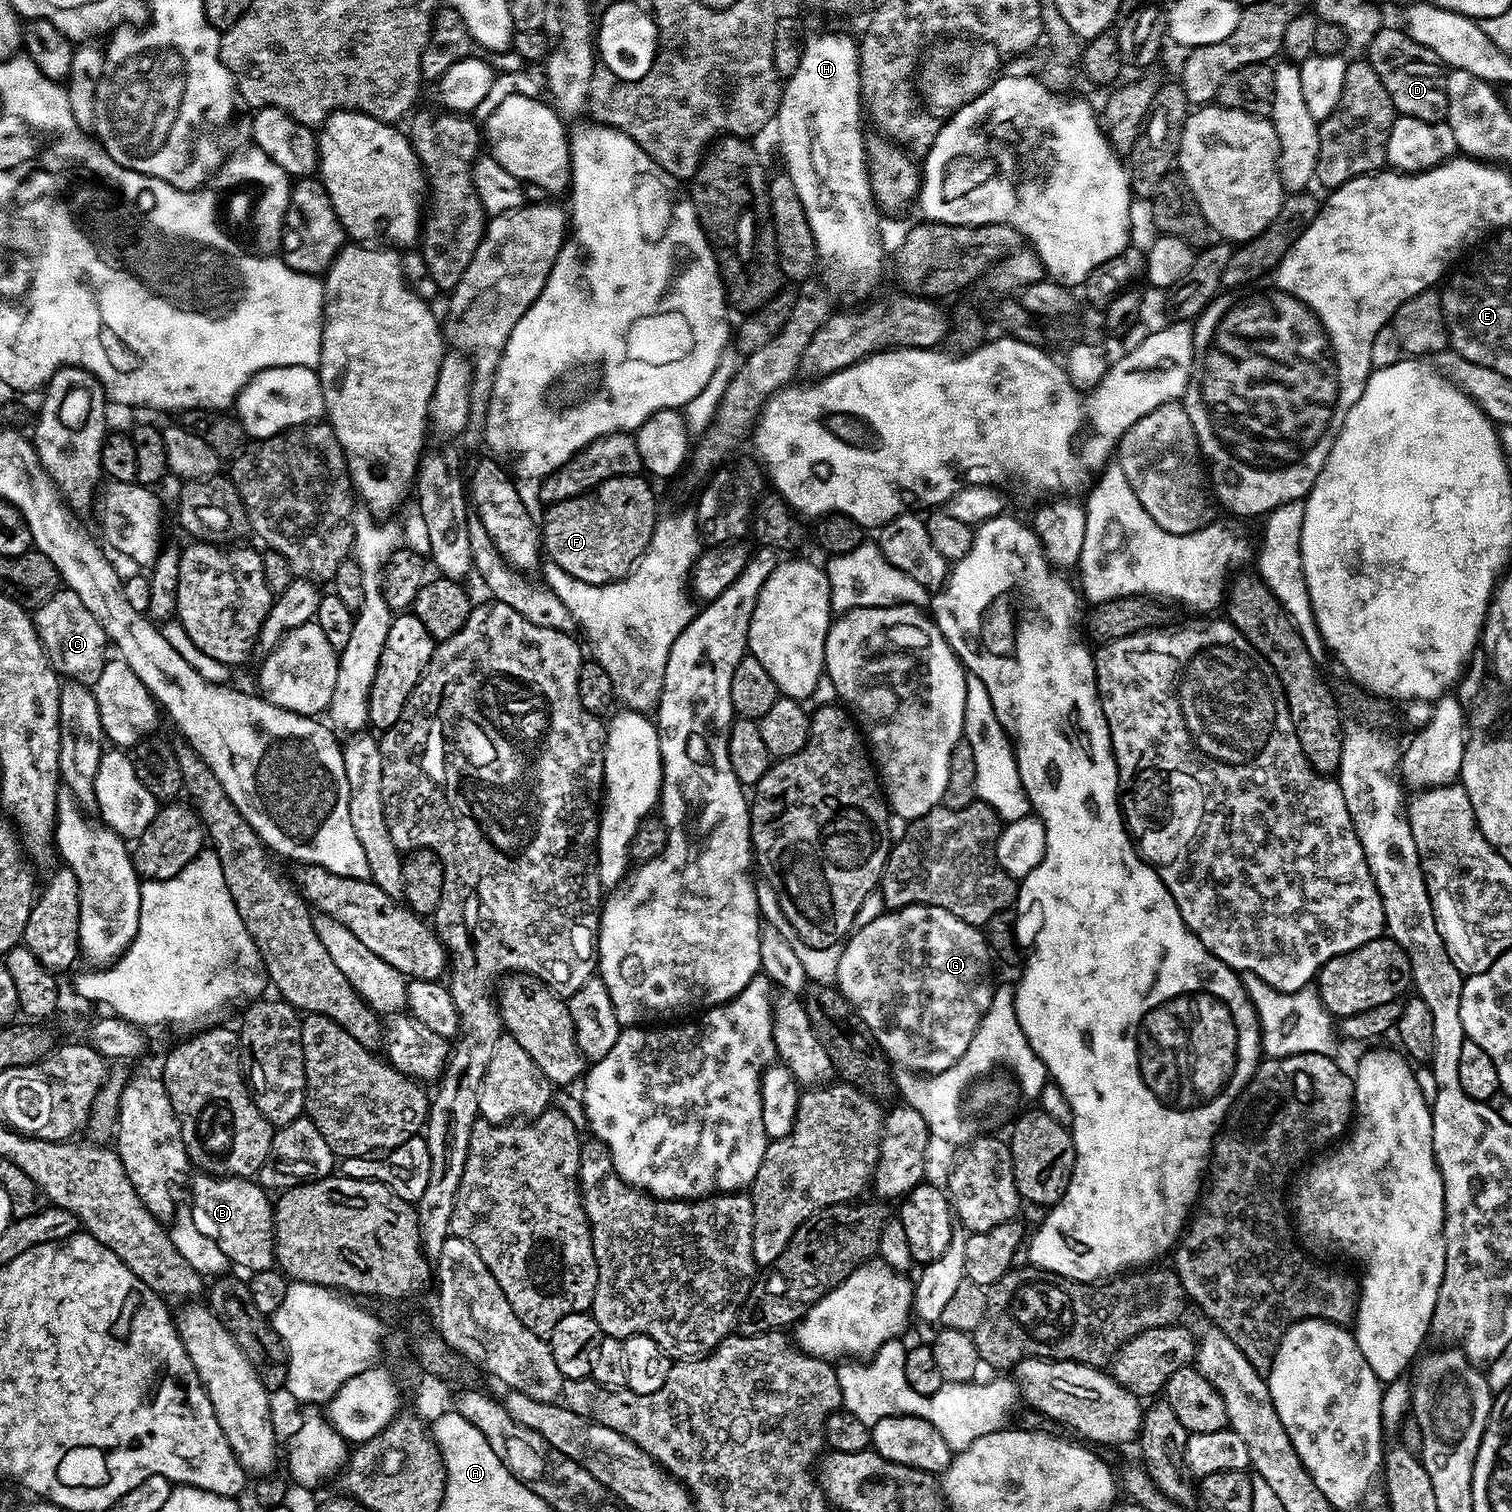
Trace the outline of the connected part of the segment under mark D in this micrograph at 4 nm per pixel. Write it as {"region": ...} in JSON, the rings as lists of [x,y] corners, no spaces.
{"region":[[[1382,26],[1366,46],[1366,59],[1374,66],[1374,74],[1382,78],[1386,94],[1390,94],[1397,113],[1426,122],[1441,123],[1448,115],[1448,91],[1446,90],[1446,66],[1422,42],[1410,38],[1403,27]]]}

